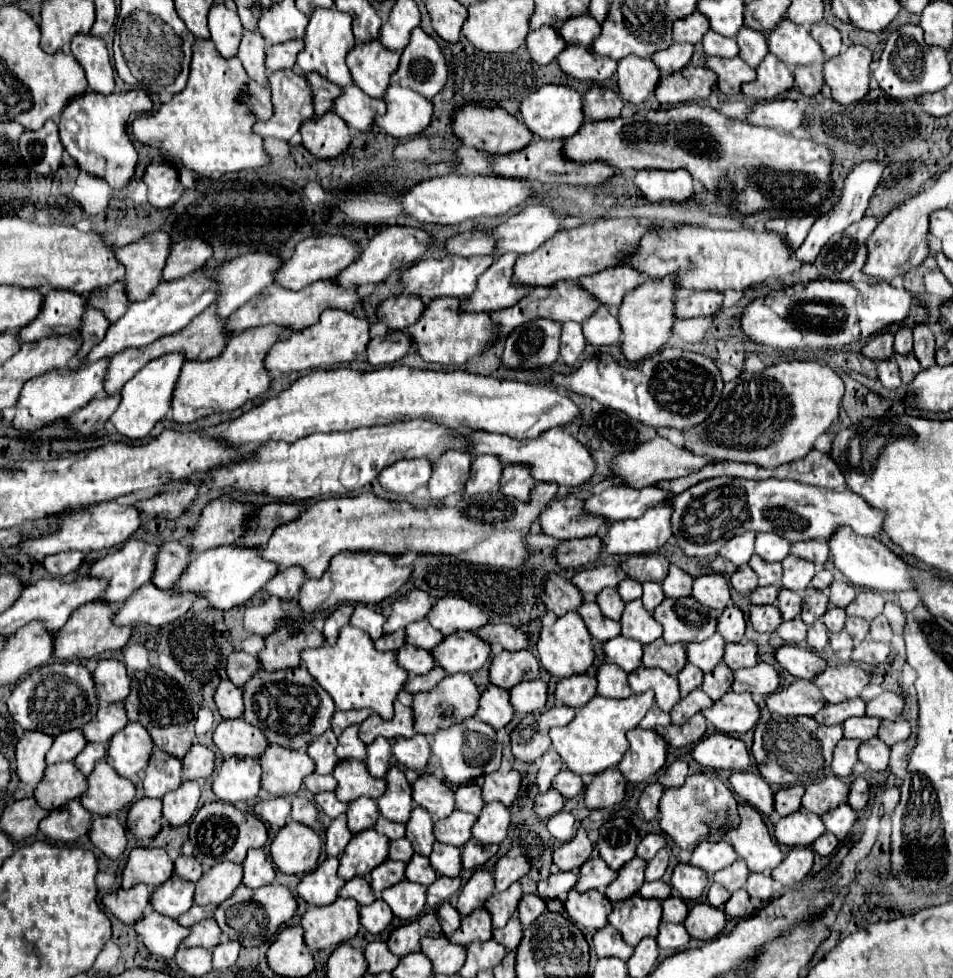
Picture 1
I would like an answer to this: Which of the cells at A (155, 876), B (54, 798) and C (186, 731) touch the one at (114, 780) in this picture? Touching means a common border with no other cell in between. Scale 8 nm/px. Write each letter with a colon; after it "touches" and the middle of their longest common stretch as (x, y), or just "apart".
A: apart
B: touches (86, 788)
C: apart

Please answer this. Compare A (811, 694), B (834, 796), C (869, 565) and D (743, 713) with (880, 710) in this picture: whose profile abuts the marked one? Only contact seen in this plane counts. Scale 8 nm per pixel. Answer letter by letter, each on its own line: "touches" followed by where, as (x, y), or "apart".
A: apart
B: apart
C: apart
D: apart

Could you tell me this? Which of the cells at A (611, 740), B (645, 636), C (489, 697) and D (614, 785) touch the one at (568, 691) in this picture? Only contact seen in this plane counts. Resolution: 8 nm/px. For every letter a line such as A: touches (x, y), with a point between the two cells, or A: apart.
A: touches (586, 704)
B: apart
C: apart
D: apart

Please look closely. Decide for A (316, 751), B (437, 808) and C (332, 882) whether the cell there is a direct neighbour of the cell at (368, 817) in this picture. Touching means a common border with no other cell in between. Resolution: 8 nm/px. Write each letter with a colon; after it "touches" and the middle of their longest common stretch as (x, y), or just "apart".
A: apart
B: apart
C: apart

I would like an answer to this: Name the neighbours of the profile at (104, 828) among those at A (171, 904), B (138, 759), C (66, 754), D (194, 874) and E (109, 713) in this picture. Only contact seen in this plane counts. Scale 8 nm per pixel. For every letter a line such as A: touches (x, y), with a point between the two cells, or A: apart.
A: apart
B: apart
C: apart
D: apart
E: apart

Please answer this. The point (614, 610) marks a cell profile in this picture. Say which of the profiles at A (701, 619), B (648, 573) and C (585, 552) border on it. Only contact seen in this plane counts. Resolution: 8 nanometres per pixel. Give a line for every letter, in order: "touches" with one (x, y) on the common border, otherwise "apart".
A: apart
B: apart
C: apart

